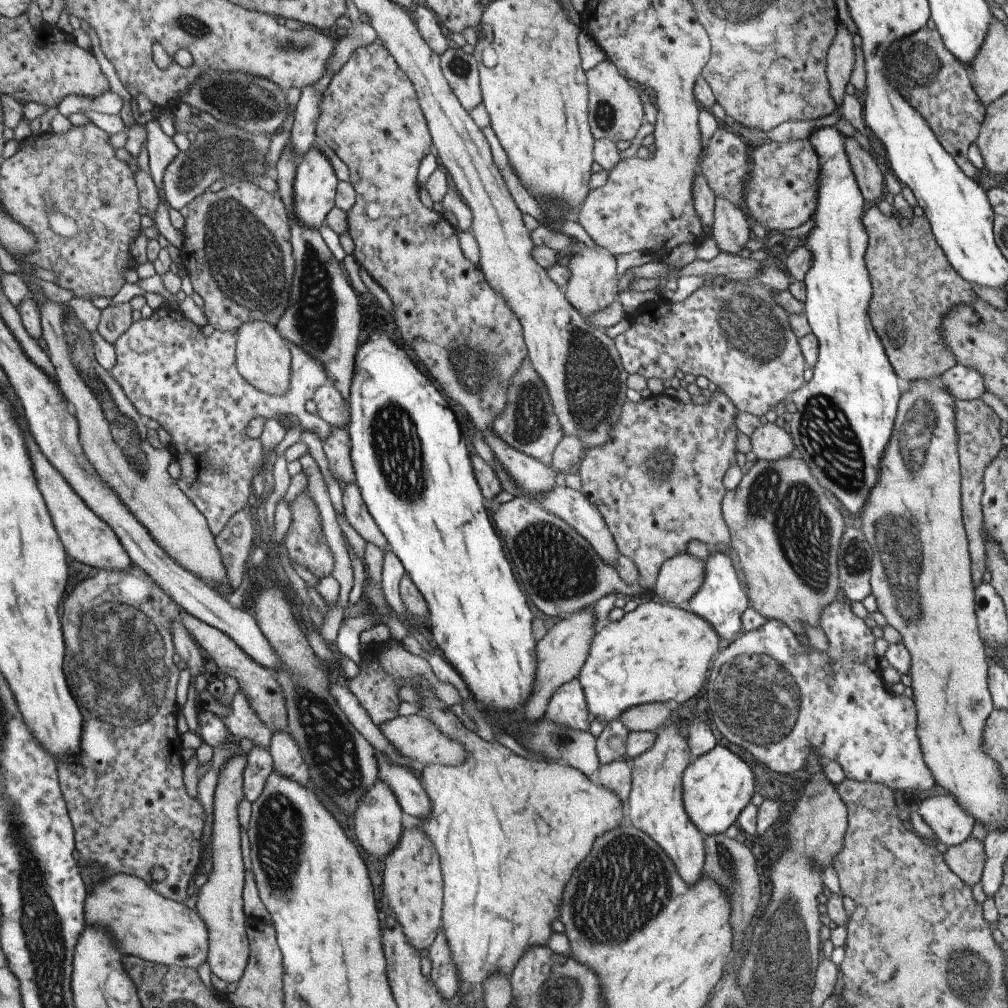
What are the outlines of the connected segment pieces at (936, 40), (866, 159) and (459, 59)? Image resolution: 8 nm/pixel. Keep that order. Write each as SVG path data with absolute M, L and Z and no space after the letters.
M923 27L910 36L902 37L890 44L883 56L883 78L928 122L940 145L956 165L969 178L980 181L982 172L976 169L967 158L968 148L977 140L986 106L979 100L973 84L967 76L966 68L944 47L936 30Z
M848 137L845 138L845 152L866 205L883 199L886 192L884 175L870 152L864 150L856 138Z
M461 48L446 50L440 59L442 73L454 95L466 112L471 113L483 100L479 63L472 54L466 54Z

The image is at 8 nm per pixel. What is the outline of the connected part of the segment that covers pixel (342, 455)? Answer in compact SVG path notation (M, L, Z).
M331 426L332 432L324 440L324 454L328 467L336 481L355 483L355 475L349 450L349 433L344 427Z

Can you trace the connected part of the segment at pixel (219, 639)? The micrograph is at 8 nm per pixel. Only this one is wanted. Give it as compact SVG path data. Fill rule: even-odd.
M180 608L179 619L184 624L184 628L188 630L190 638L201 648L206 659L214 660L218 674L222 677L234 677L238 682L239 689L248 698L250 708L260 718L260 722L264 722L264 726L268 730L272 730L273 733L286 732L288 730L286 702L284 702L282 688L276 680L275 671L264 668L261 664L252 660L229 636L206 624L206 622L198 620L198 617L188 614L182 608Z

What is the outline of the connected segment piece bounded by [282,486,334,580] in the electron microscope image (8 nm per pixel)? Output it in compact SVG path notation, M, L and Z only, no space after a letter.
M309 486L307 489L302 490L289 504L292 521L282 540L282 544L287 549L291 562L304 566L308 572L311 572L320 580L320 578L331 576L332 568L334 568L334 556L332 556L332 552L330 552L328 544L326 544L318 506L316 506L316 501L312 500L308 488Z

